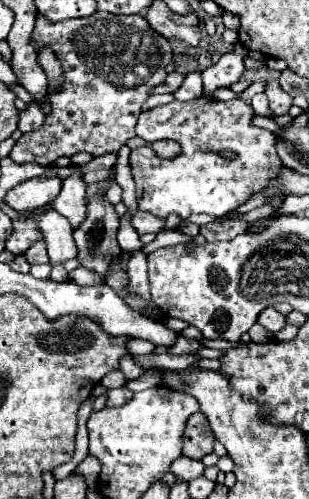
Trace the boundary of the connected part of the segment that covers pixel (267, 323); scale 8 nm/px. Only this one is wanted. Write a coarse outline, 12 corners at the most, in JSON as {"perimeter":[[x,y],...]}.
{"perimeter":[[273,306],[263,310],[259,324],[275,334],[287,326],[287,316]]}

